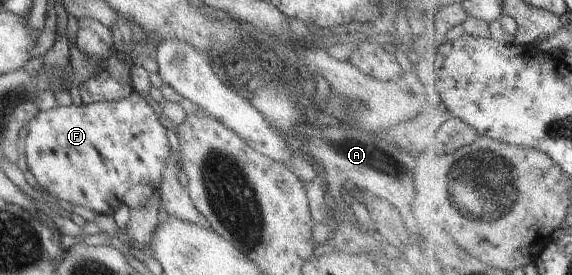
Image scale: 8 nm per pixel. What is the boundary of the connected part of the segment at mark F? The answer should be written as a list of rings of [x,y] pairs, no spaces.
[[[134,90],[125,99],[55,106],[46,111],[38,111],[27,124],[27,135],[22,139],[22,153],[25,155],[27,169],[37,185],[53,198],[81,205],[96,214],[112,216],[121,205],[123,194],[131,186],[148,183],[157,189],[160,184],[173,137],[161,126],[157,116],[153,105],[143,100]]]

